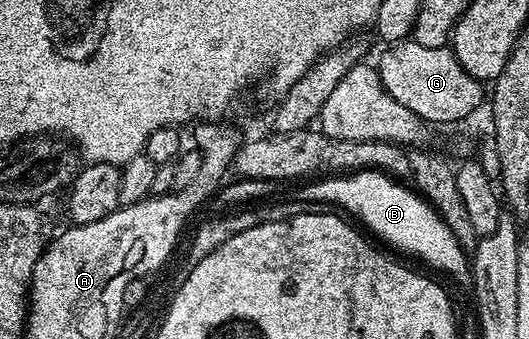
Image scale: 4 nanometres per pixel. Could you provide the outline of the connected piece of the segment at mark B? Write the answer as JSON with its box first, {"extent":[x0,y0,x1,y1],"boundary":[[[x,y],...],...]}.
{"extent":[293,170,472,286],"boundary":[[[365,170],[351,175],[329,177],[333,178],[300,185],[303,187],[295,190],[293,196],[306,204],[329,202],[340,205],[393,247],[451,276],[461,286],[472,285],[472,263],[468,251],[462,248],[451,228],[437,214],[437,210],[416,191],[401,186],[402,183],[381,171]]]}

